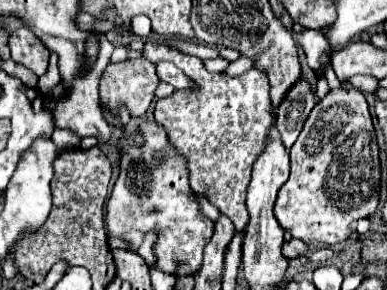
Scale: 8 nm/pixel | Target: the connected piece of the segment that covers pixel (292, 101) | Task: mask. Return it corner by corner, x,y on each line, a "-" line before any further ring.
300,80
292,90
286,94
284,102
278,108
276,114
276,126
282,134
284,146
290,150
290,146
296,142
310,110
316,106
316,96
310,92
310,86
306,80

